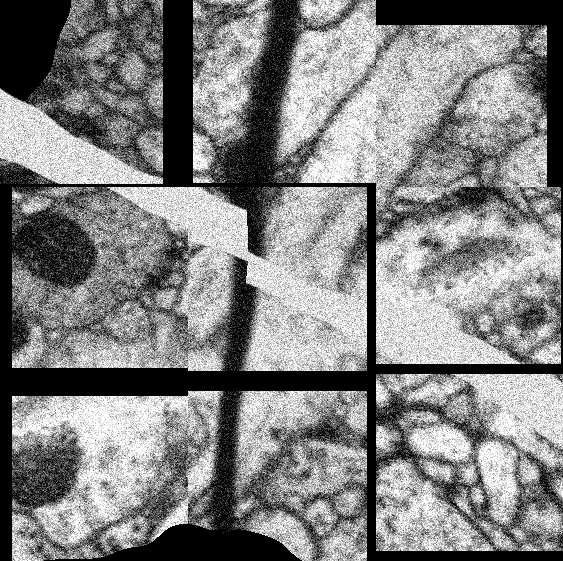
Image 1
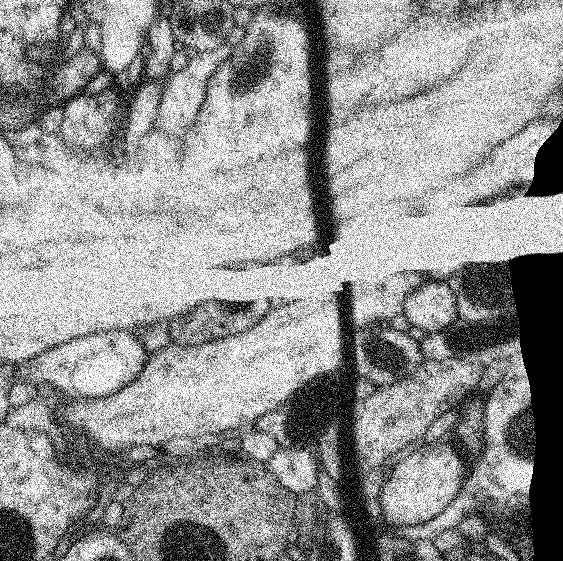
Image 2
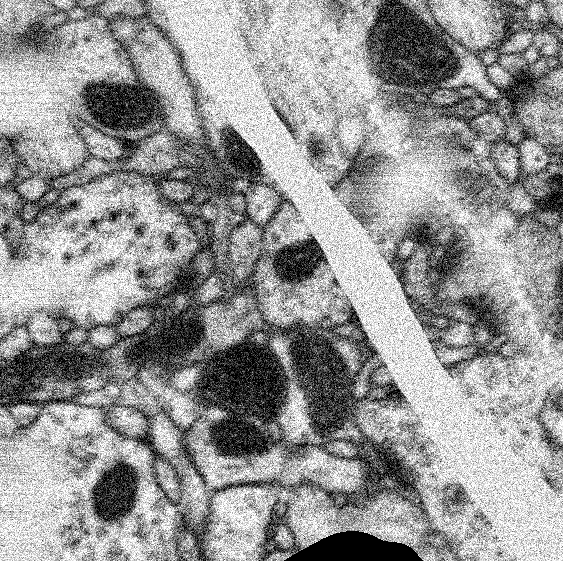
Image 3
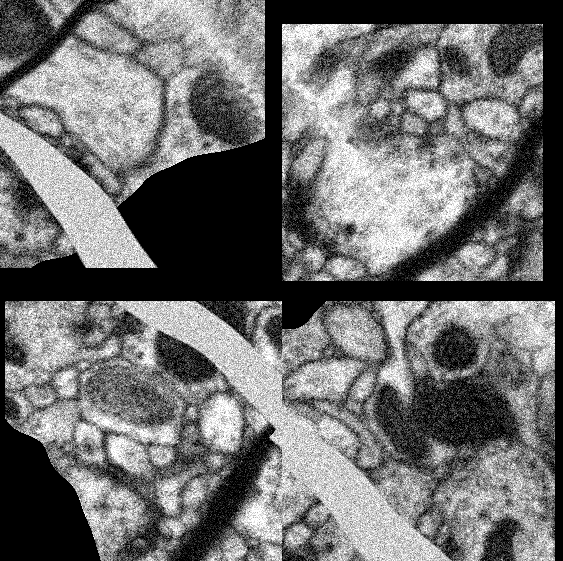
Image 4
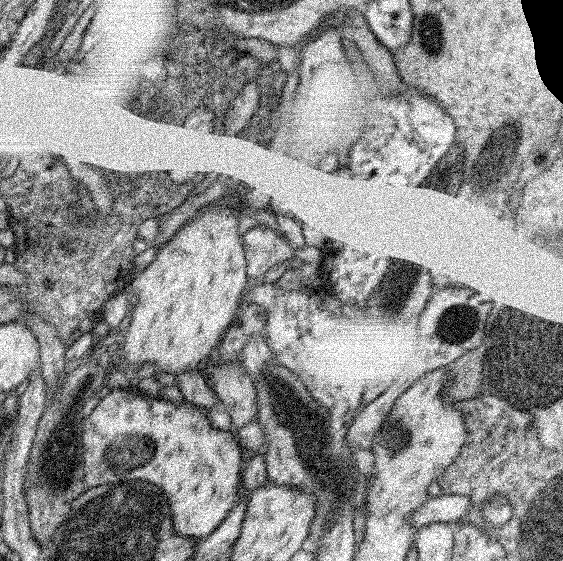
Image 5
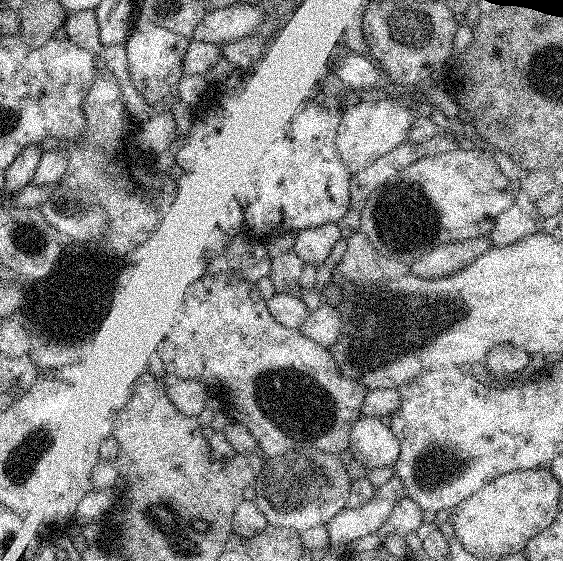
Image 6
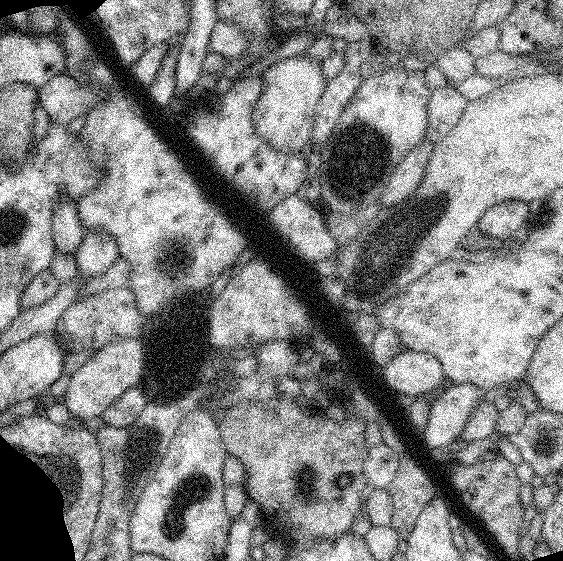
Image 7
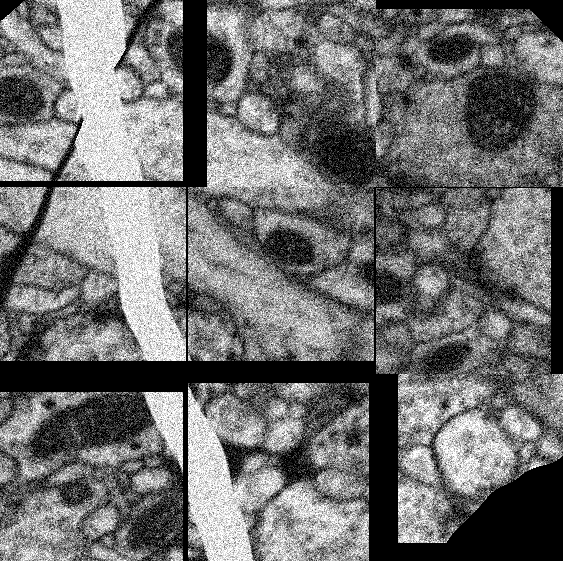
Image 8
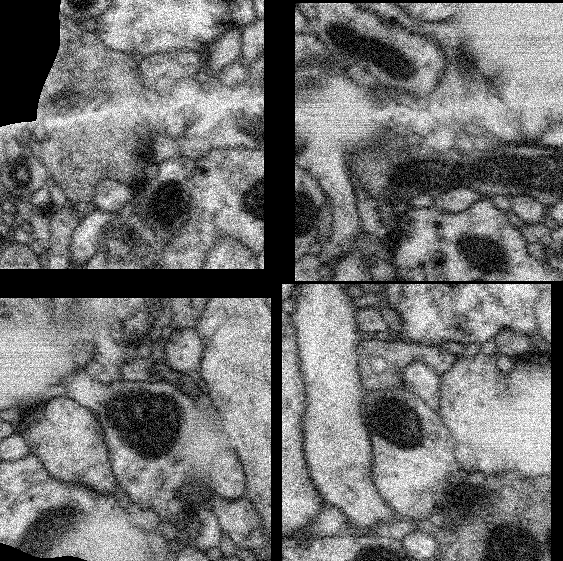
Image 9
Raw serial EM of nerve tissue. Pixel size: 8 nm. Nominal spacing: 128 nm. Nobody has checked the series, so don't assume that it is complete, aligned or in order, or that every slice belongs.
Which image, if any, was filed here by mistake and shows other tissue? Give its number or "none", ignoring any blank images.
5

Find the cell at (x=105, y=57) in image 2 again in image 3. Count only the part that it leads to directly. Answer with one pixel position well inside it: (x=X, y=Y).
(x=129, y=422)

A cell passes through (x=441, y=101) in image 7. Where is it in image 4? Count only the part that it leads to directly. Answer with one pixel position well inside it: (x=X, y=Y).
(x=163, y=58)

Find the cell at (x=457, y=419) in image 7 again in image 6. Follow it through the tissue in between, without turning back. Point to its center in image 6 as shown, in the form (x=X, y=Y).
(x=349, y=524)

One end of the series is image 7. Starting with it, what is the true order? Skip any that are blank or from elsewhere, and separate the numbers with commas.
7, 6, 4, 3, 9, 8, 1, 2

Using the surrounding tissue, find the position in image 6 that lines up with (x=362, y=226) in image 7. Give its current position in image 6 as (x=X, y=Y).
(x=384, y=286)

